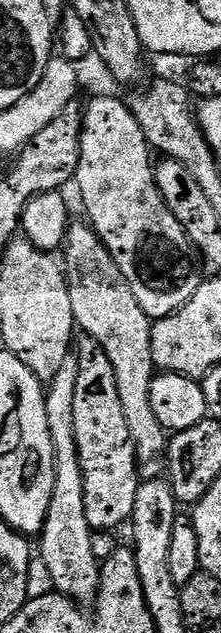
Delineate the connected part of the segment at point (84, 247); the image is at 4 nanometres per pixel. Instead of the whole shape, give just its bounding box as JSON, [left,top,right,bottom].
[62,221,169,467]

